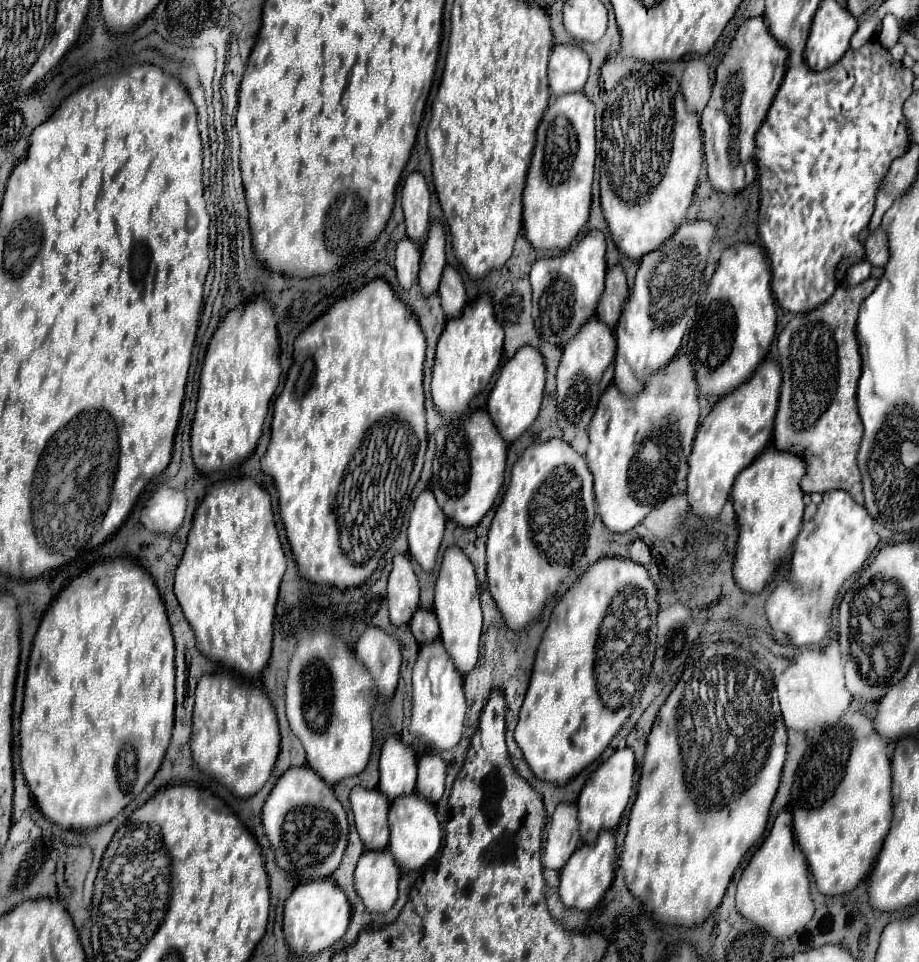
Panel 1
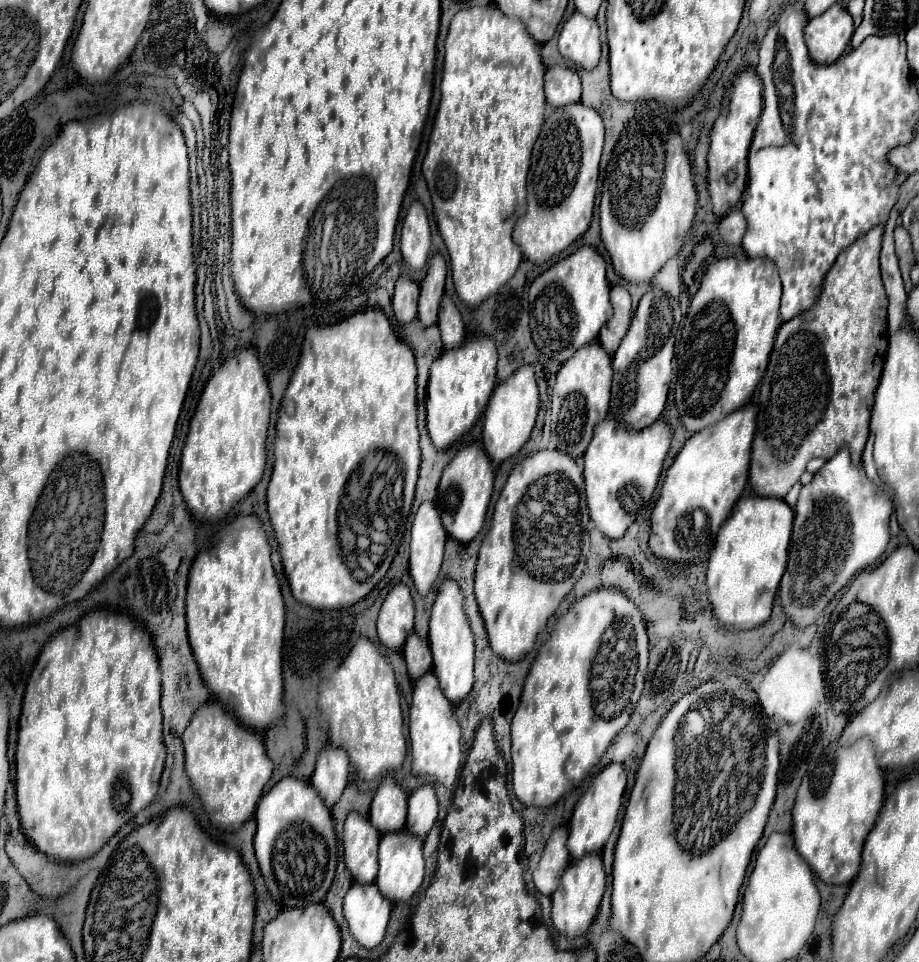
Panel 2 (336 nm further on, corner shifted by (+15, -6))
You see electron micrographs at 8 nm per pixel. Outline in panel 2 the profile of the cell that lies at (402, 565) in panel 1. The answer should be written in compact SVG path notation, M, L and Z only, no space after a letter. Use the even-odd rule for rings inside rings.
M398 584L386 596L378 616L378 638L388 650L400 652L414 628L414 600L406 584Z

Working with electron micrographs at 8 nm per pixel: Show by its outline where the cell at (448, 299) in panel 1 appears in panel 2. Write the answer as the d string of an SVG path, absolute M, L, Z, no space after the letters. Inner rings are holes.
M450 296L442 298L438 328L442 332L442 342L444 342L446 350L458 348L464 342L464 336L466 336L464 322L462 322L462 316L460 316L460 312Z

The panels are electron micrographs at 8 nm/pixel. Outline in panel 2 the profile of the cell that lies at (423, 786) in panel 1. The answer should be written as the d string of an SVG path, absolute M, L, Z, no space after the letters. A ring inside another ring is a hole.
M424 784L418 790L414 790L408 798L406 830L420 838L426 838L436 818L438 818L438 800L434 788L430 784Z

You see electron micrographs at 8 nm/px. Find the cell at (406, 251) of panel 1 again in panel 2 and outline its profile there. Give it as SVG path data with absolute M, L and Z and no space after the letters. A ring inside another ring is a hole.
M400 278L396 282L396 292L392 298L394 314L400 324L410 324L418 316L418 296L420 296L420 286L412 282L410 278Z

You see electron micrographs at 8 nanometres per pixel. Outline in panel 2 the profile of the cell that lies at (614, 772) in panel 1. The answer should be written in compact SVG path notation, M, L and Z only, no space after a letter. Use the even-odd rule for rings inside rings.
M608 764L590 784L590 788L582 794L582 798L578 800L572 820L570 820L570 838L568 838L568 850L572 860L580 860L586 854L592 852L602 852L606 840L610 838L616 820L618 820L618 812L622 806L622 796L626 790L626 770L622 764Z

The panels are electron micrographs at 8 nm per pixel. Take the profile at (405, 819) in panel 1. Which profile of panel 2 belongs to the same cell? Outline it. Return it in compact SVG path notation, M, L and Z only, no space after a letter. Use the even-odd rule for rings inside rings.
M408 830L384 834L380 840L378 860L380 860L380 870L378 870L376 886L380 888L380 892L384 892L384 896L388 896L388 900L392 900L394 904L410 902L416 896L416 892L424 880L422 840L418 836L412 836L412 832L408 832Z

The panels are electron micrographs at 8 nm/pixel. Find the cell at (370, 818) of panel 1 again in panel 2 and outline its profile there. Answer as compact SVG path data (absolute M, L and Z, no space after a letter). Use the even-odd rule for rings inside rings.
M352 812L344 824L344 862L360 884L372 884L378 872L380 832L372 828L368 818Z

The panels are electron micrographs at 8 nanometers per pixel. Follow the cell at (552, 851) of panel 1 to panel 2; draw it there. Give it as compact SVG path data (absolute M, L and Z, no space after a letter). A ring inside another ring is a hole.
M564 826L556 828L546 842L538 868L534 870L534 886L538 888L538 892L546 896L550 896L560 886L560 878L566 866L570 864L566 840L568 840L568 828Z

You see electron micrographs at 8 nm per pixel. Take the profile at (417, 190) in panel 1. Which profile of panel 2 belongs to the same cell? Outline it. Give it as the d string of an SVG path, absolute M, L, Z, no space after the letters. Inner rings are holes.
M416 200L408 208L408 214L402 224L402 238L400 238L404 264L410 270L422 270L426 266L430 242L432 242L432 234L430 234L428 216L422 202Z

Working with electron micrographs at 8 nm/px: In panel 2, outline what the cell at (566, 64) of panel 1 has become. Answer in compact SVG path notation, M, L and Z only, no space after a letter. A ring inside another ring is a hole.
M552 66L546 70L544 76L546 84L546 100L550 106L560 108L566 104L574 104L580 102L580 94L582 94L582 86L580 86L580 76L564 66Z

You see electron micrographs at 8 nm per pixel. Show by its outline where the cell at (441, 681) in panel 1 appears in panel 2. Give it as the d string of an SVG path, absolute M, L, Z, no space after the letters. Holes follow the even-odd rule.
M432 672L422 676L414 684L414 698L410 706L410 746L412 746L412 774L422 778L432 778L438 784L452 786L458 778L462 744L460 744L460 724L454 716L454 706L442 694L438 680Z

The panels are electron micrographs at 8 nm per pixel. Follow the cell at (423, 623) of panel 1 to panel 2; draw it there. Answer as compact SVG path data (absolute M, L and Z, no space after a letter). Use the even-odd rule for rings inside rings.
M412 632L412 636L408 636L402 652L404 652L406 664L408 664L408 674L414 682L432 670L432 652L428 646L428 640L422 640L420 636L416 636Z

